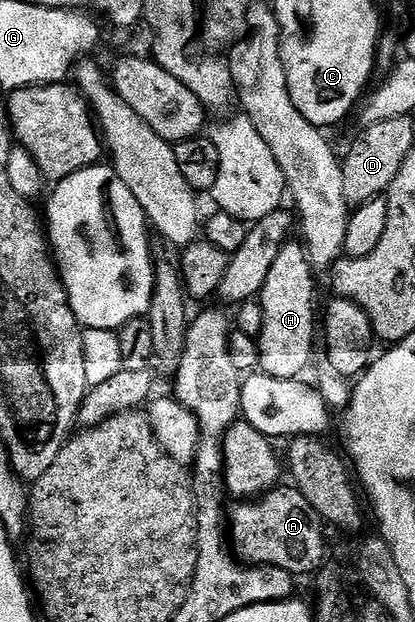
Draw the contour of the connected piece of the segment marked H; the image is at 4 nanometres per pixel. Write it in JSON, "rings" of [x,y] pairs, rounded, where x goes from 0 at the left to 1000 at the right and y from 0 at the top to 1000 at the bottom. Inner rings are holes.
{"rings":[[[694,387],[675,399],[667,418],[658,418],[658,431],[648,431],[648,444],[639,450],[629,474],[639,521],[619,545],[622,593],[660,608],[718,609],[728,603],[720,600],[749,582],[749,568],[759,563],[759,537],[764,543],[764,518],[759,524],[764,441],[749,432],[737,394],[713,389]]]}

